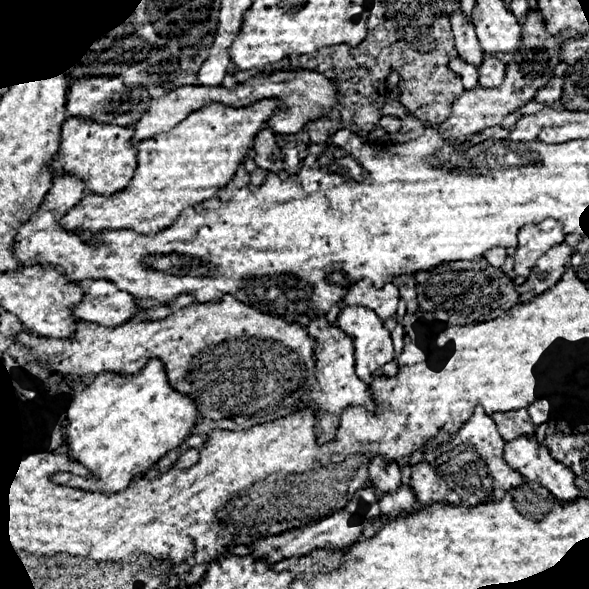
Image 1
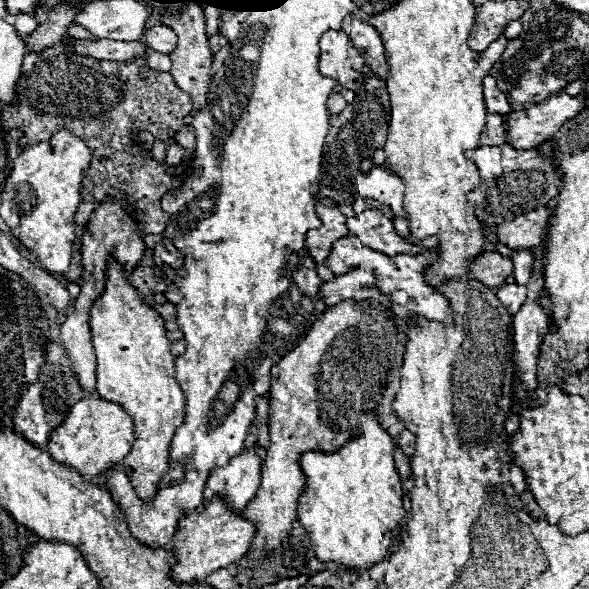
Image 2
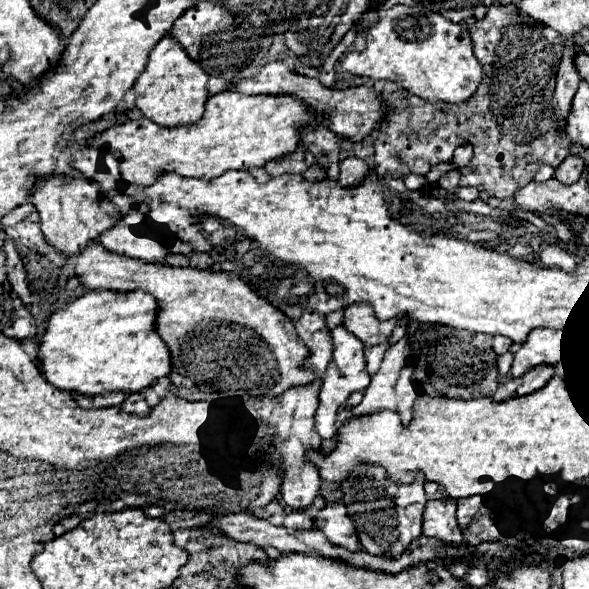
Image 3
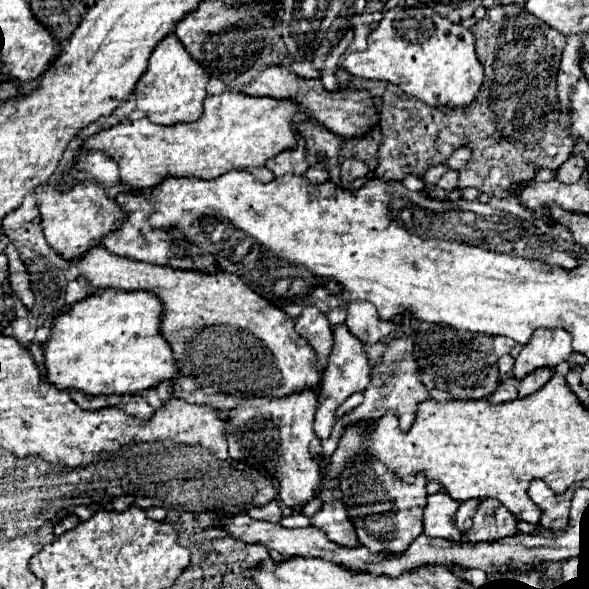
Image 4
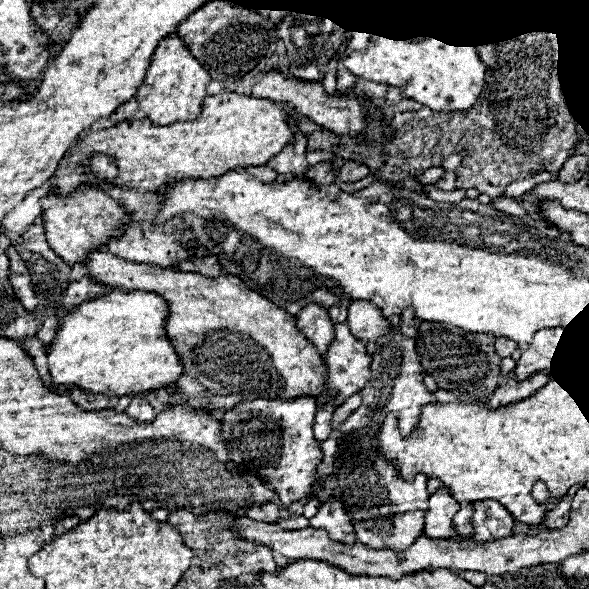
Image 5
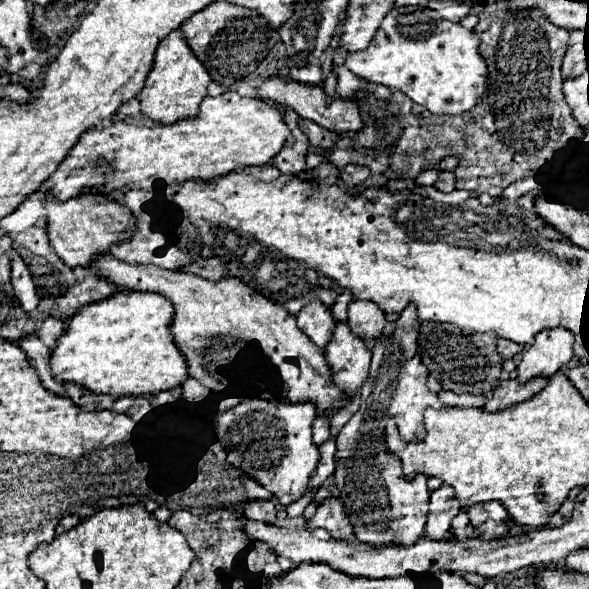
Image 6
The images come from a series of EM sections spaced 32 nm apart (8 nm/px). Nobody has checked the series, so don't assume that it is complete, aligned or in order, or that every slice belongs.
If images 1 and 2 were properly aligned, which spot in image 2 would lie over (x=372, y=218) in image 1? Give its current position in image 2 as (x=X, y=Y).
(x=254, y=206)

